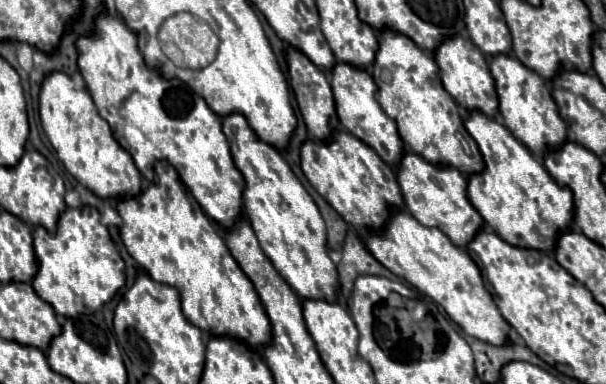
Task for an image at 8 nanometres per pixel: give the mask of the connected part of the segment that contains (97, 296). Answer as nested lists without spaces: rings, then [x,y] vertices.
[[[93,206],[67,208],[57,222],[57,230],[49,232],[43,226],[33,230],[33,246],[37,256],[37,274],[33,276],[33,290],[53,306],[61,316],[91,314],[109,302],[125,284],[125,264],[101,224],[101,214]]]

